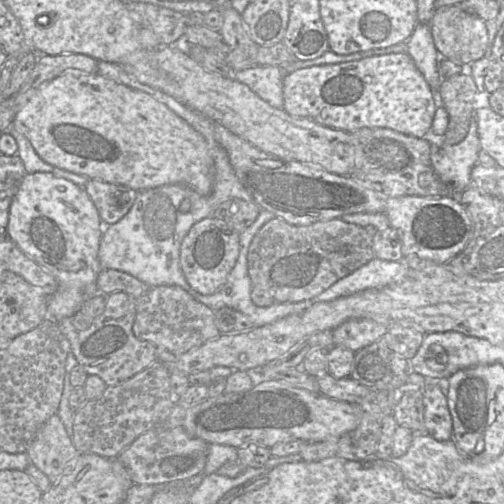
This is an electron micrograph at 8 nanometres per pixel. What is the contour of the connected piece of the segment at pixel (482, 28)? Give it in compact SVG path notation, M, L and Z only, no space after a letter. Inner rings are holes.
M457 5L435 10L429 27L434 45L440 57L444 59L467 67L482 58L486 52L488 33L485 21L465 12Z

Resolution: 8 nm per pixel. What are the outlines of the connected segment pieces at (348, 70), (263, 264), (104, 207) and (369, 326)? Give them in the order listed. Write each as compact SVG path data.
M406 52L293 71L283 80L283 102L287 114L336 130L388 128L416 138L430 130L437 109L431 87Z
M273 218L254 236L247 254L252 285L268 291L274 303L295 303L311 299L375 257L373 226L361 227L340 218L295 226Z
M91 179L83 188L95 204L104 225L121 220L131 209L138 192L127 186Z
M350 319L333 330L334 346L357 352L378 341L388 333L388 329L371 319Z

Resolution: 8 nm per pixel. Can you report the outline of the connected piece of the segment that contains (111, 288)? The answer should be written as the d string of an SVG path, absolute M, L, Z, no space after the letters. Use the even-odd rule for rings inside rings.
M102 269L97 277L99 293L109 295L113 292L125 292L137 299L149 288L134 276L115 269Z

